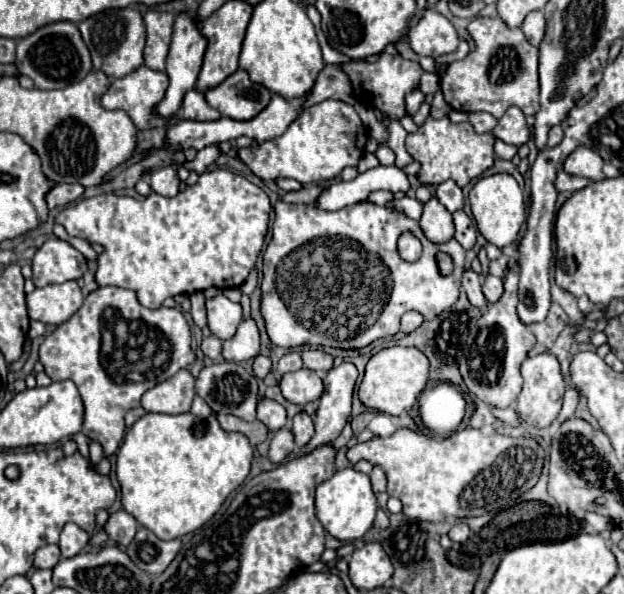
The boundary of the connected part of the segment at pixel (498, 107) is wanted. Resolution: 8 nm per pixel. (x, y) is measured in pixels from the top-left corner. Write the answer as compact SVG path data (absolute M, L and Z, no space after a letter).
M475 17L467 29L475 41L475 51L461 61L449 63L445 75L441 77L445 101L455 111L487 111L497 119L511 105L519 107L525 115L535 115L541 107L537 75L539 49L525 39L521 29L505 27L499 17Z

